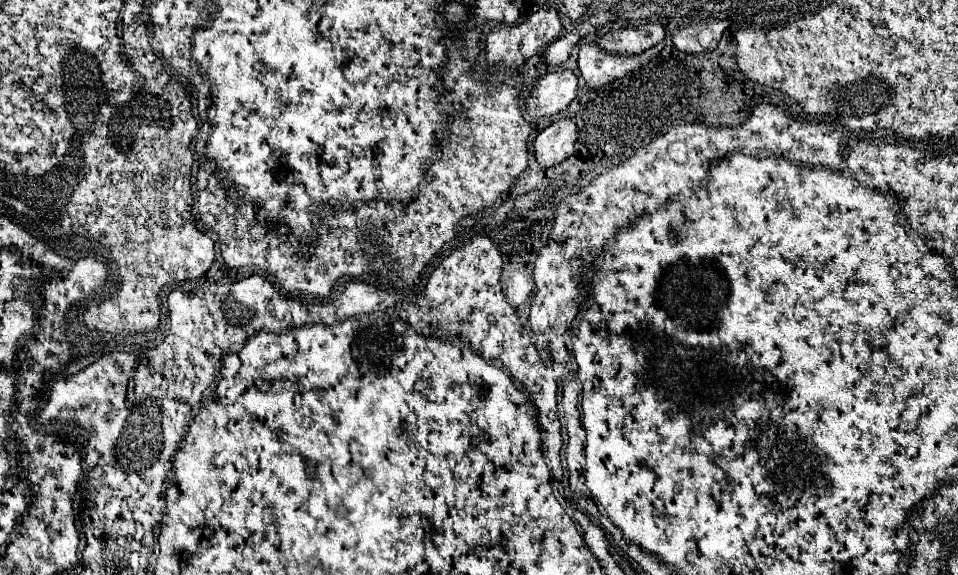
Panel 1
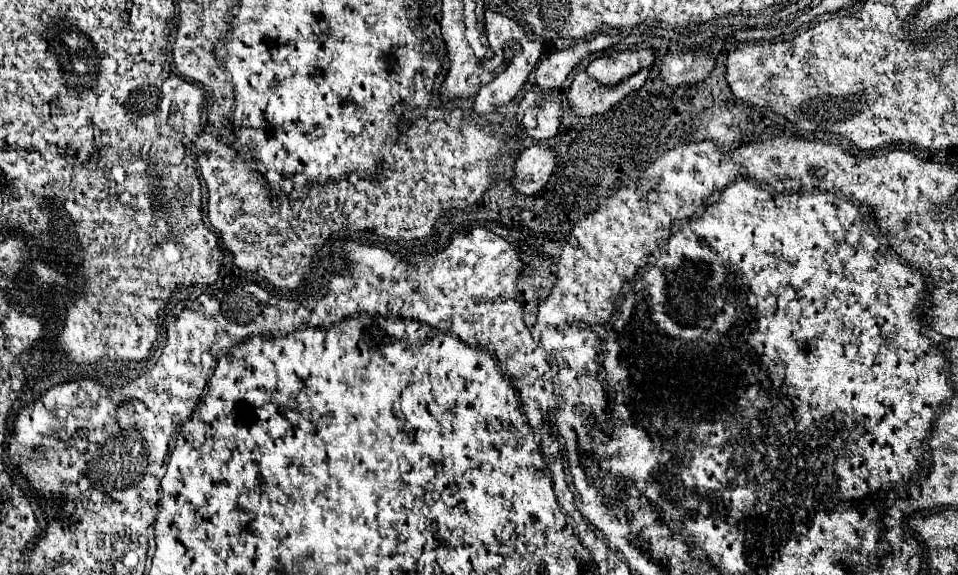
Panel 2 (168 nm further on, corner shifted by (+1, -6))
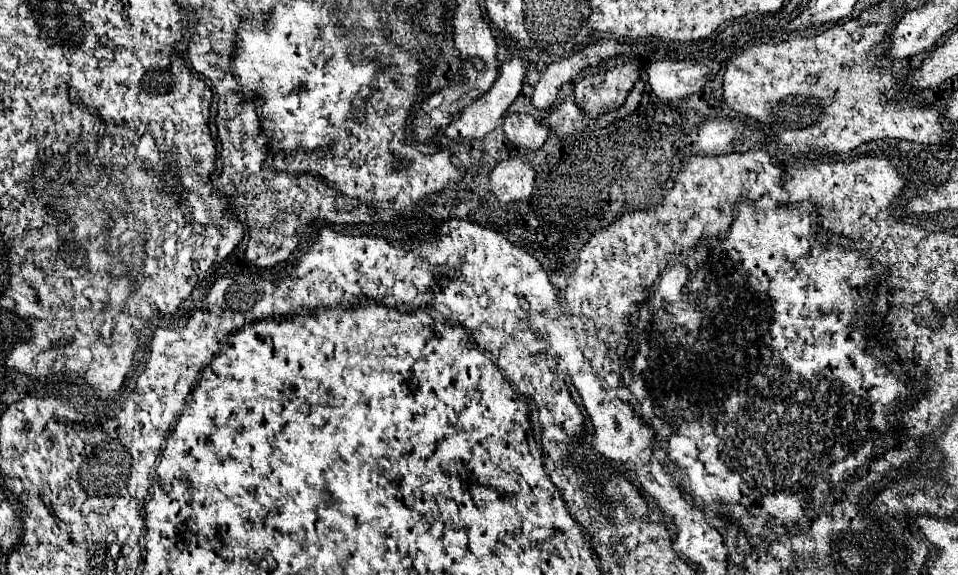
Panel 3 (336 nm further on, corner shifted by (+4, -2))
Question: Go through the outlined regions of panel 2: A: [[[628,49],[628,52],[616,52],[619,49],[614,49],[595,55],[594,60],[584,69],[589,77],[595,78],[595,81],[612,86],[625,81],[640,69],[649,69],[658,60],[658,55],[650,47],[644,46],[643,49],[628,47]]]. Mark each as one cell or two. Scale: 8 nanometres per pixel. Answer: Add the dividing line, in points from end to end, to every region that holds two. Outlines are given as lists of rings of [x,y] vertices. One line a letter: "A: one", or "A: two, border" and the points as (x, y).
A: one

